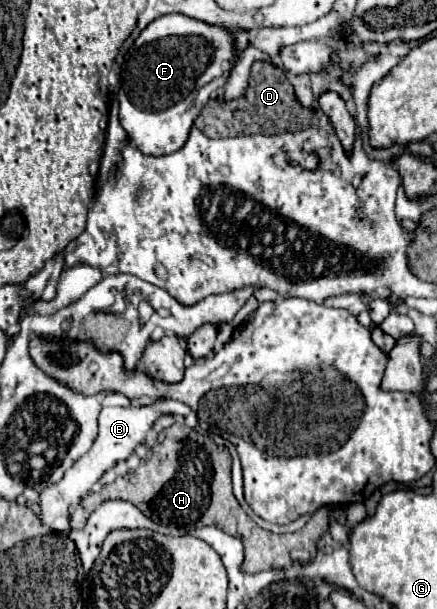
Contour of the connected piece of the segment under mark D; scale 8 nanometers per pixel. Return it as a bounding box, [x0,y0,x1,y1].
[195,62,315,138]

